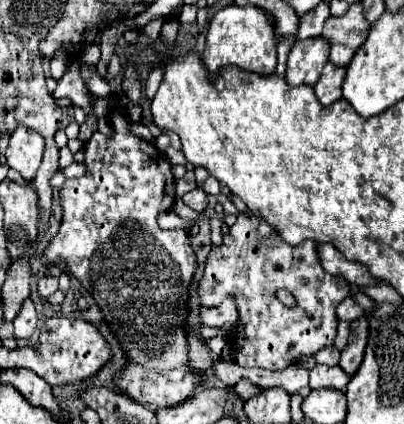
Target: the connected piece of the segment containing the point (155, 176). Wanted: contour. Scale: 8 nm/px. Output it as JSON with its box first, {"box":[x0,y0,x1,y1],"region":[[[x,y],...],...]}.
{"box":[45,109,197,407],"region":[[[111,109],[109,111],[109,123],[113,127],[113,137],[97,137],[97,131],[93,133],[93,137],[85,143],[85,175],[79,177],[79,179],[67,179],[59,191],[59,199],[61,199],[61,207],[63,207],[63,221],[61,221],[61,227],[59,227],[59,233],[51,239],[51,245],[47,247],[45,251],[45,257],[49,261],[63,261],[67,265],[67,271],[79,279],[79,283],[85,283],[83,287],[93,295],[93,299],[97,301],[99,309],[103,311],[111,331],[115,333],[115,337],[121,341],[121,345],[125,347],[127,351],[127,357],[129,357],[129,365],[127,369],[115,377],[115,383],[117,387],[129,395],[133,401],[137,403],[143,403],[143,405],[151,405],[151,407],[173,407],[173,405],[179,405],[183,403],[187,397],[193,395],[193,389],[197,385],[197,375],[191,373],[187,369],[187,337],[185,337],[185,331],[183,331],[183,321],[187,317],[187,293],[189,293],[189,281],[193,277],[193,271],[195,271],[195,253],[191,249],[191,243],[189,243],[189,235],[183,231],[183,229],[161,229],[157,225],[157,215],[169,207],[173,207],[173,201],[175,201],[175,177],[173,177],[173,171],[171,171],[171,163],[169,161],[161,161],[163,159],[163,153],[155,149],[155,145],[147,145],[147,141],[135,137],[129,129],[131,121],[129,119],[119,119],[123,117],[119,109]]]}

